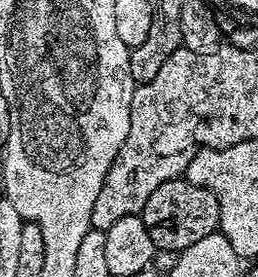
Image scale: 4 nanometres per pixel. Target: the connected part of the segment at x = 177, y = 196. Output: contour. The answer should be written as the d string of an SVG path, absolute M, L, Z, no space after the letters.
M182 178L163 183L154 190L147 199L141 216L143 225L146 226L150 240L154 242L156 249L175 254L217 231L220 222L217 199L212 192L206 188L196 187Z

